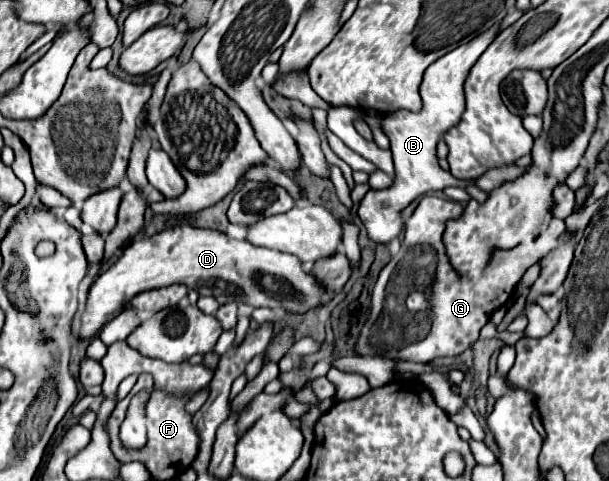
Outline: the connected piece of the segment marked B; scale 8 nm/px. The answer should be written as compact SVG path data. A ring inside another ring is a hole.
M489 29L487 33L483 33L483 37L477 37L475 41L471 41L471 45L461 45L459 49L447 53L445 57L441 57L439 61L435 61L433 65L427 67L425 77L423 77L423 85L421 85L423 109L419 113L399 109L399 111L385 117L383 127L391 139L391 152L395 168L393 185L383 191L371 189L359 207L361 223L365 225L367 235L373 243L391 243L393 239L397 239L403 231L403 221L401 221L403 209L409 207L421 195L431 193L431 191L441 191L451 185L455 185L455 187L461 185L465 188L472 182L474 183L472 180L459 181L449 171L441 169L439 159L437 159L437 143L451 127L455 127L461 121L461 115L465 111L463 83L467 79L471 65L491 45L495 35L497 35L497 31Z

